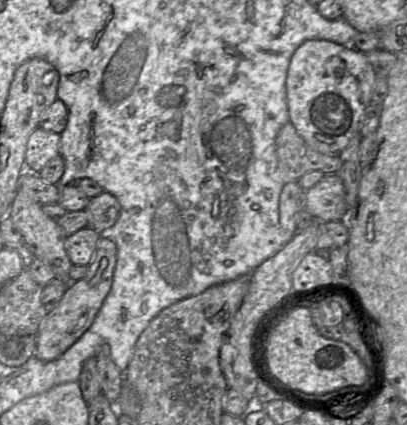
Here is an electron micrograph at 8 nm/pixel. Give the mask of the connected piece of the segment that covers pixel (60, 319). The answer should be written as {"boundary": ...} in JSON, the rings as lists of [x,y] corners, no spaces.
{"boundary":[[[99,235],[94,257],[88,265],[86,276],[71,282],[56,307],[47,312],[36,334],[35,356],[52,361],[70,348],[92,325],[107,294],[109,293],[117,262],[117,247],[113,240]]]}

